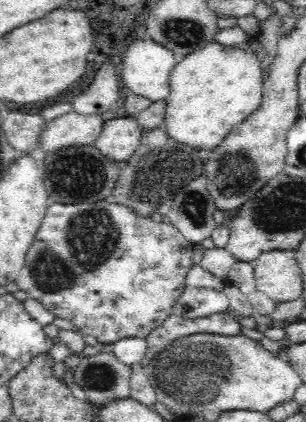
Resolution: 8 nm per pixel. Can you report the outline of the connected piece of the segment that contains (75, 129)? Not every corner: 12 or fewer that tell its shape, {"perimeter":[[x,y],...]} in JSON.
{"perimeter":[[74,111],[48,122],[39,153],[91,145],[101,137],[100,114]]}

